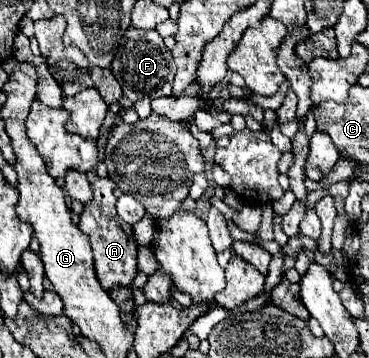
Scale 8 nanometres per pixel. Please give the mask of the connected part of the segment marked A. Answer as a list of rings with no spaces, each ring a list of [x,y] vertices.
[[[108,177],[106,179],[96,179],[92,183],[92,189],[94,189],[94,197],[88,205],[84,205],[84,209],[80,214],[78,229],[90,237],[92,251],[94,251],[96,277],[98,277],[100,285],[106,291],[116,287],[116,285],[126,287],[126,285],[132,283],[132,279],[138,273],[138,263],[136,263],[138,245],[136,245],[136,239],[134,239],[132,225],[122,221],[120,215],[116,213],[116,197],[114,197],[116,183],[112,179],[108,179]]]

